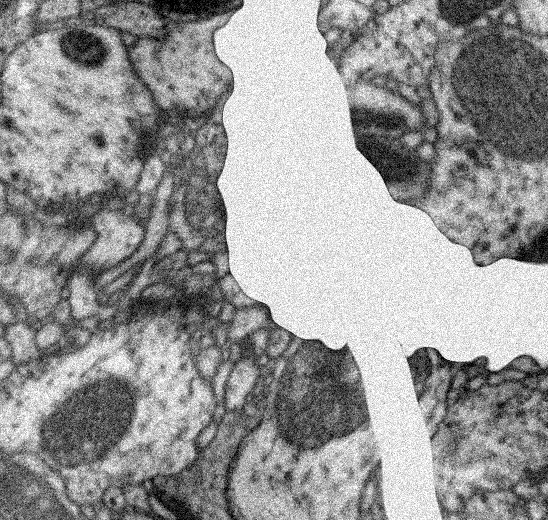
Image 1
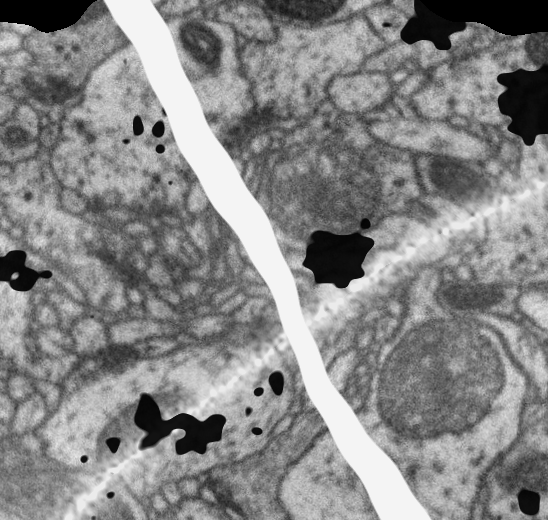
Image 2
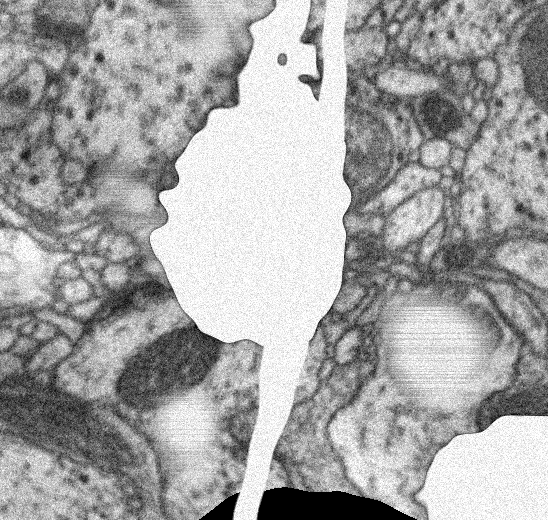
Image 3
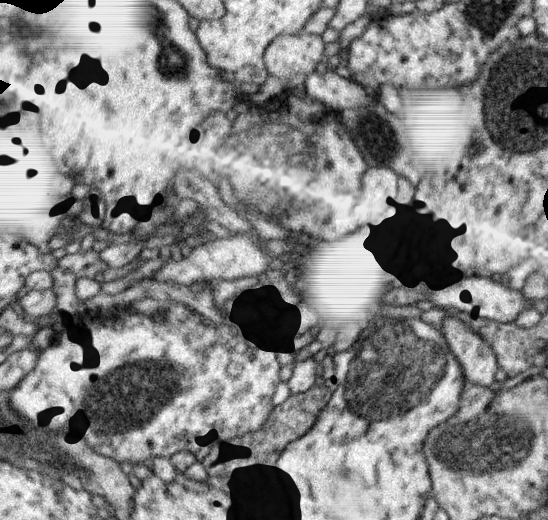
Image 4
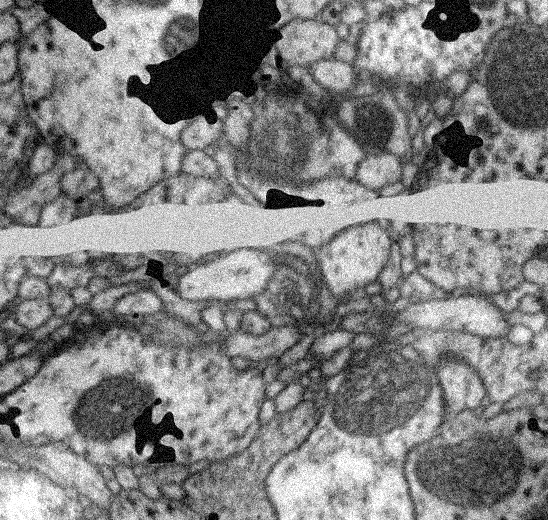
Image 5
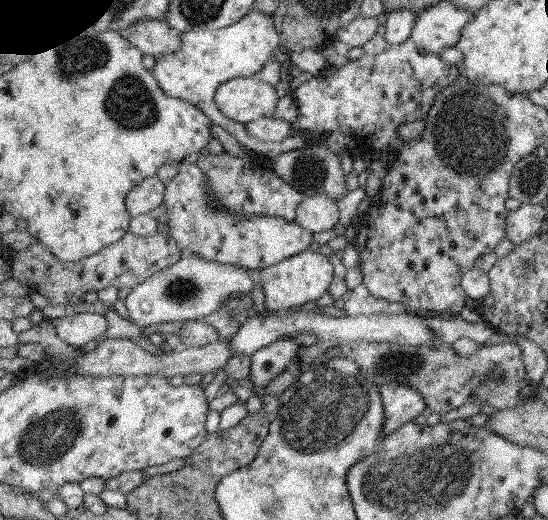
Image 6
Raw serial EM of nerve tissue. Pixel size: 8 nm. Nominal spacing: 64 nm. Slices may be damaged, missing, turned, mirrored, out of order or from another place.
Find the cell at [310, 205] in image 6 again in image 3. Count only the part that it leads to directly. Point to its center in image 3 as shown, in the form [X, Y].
[435, 153]

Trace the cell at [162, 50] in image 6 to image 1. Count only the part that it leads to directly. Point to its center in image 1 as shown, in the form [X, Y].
[139, 19]

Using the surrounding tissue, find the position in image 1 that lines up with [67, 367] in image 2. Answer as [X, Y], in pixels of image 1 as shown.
[3, 372]

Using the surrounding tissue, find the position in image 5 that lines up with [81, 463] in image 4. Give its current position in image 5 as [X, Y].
[70, 465]

